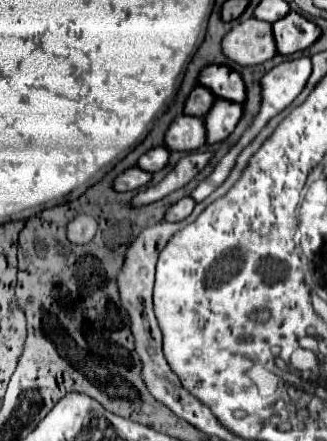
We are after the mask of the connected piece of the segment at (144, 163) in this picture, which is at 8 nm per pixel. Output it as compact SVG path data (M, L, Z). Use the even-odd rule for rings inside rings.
M155 147L155 149L147 151L147 153L137 161L137 167L155 173L155 171L161 171L167 163L169 163L169 149L167 149L167 147Z

